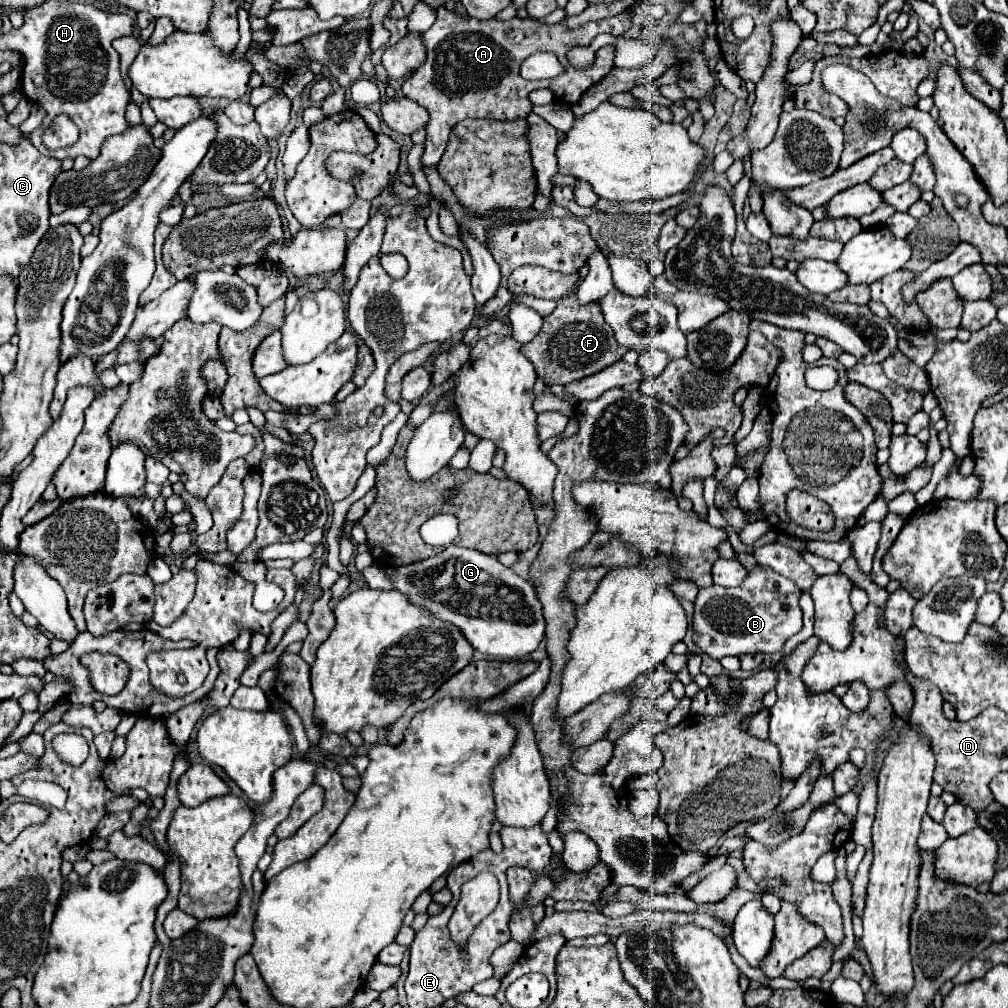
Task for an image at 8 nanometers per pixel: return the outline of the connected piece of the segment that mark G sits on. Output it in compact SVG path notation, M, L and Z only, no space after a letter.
M451 544L433 558L407 566L387 566L383 572L413 606L421 606L435 618L457 626L473 650L501 660L521 660L543 638L545 620L533 586L511 568L501 566L495 556Z

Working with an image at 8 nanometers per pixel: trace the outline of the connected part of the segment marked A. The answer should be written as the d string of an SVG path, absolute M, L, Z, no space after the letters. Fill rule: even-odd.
M441 8L435 24L421 34L427 58L425 62L405 80L403 94L415 100L429 112L427 140L423 152L423 166L433 166L441 160L449 142L453 124L465 118L491 118L491 120L517 120L527 118L529 92L537 88L549 88L557 102L573 106L585 94L585 90L601 82L613 68L615 46L603 46L597 50L595 62L589 68L573 68L567 60L567 50L575 46L589 46L597 34L621 36L631 28L631 14L621 12L611 18L587 22L579 28L567 28L563 22L545 24L537 18L511 18L511 20L465 20L457 12ZM535 52L555 52L565 62L565 74L551 80L523 80L519 76L521 62Z

